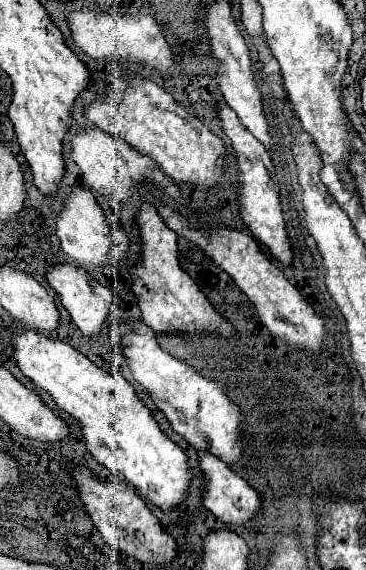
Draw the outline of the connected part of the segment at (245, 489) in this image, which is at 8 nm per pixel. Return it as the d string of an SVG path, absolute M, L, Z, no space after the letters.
M199 452L199 460L201 460L201 470L205 474L203 506L209 508L223 524L227 526L245 524L261 512L261 496L241 476L237 476L225 462L217 460L217 456L209 452Z

